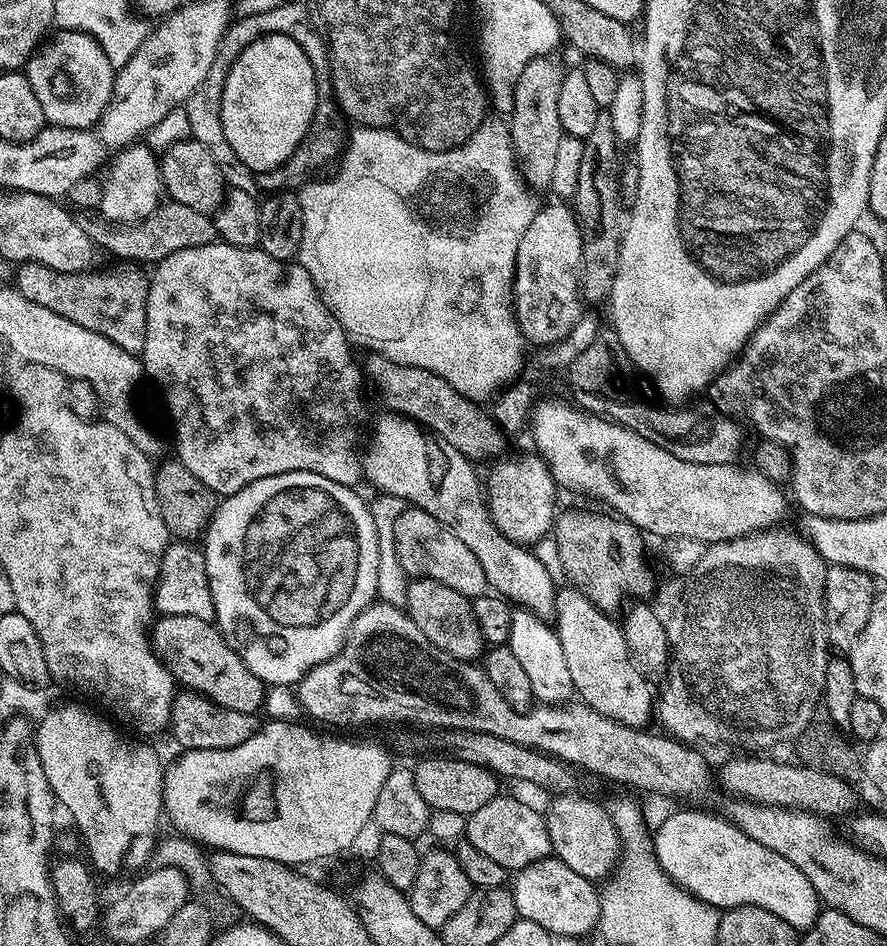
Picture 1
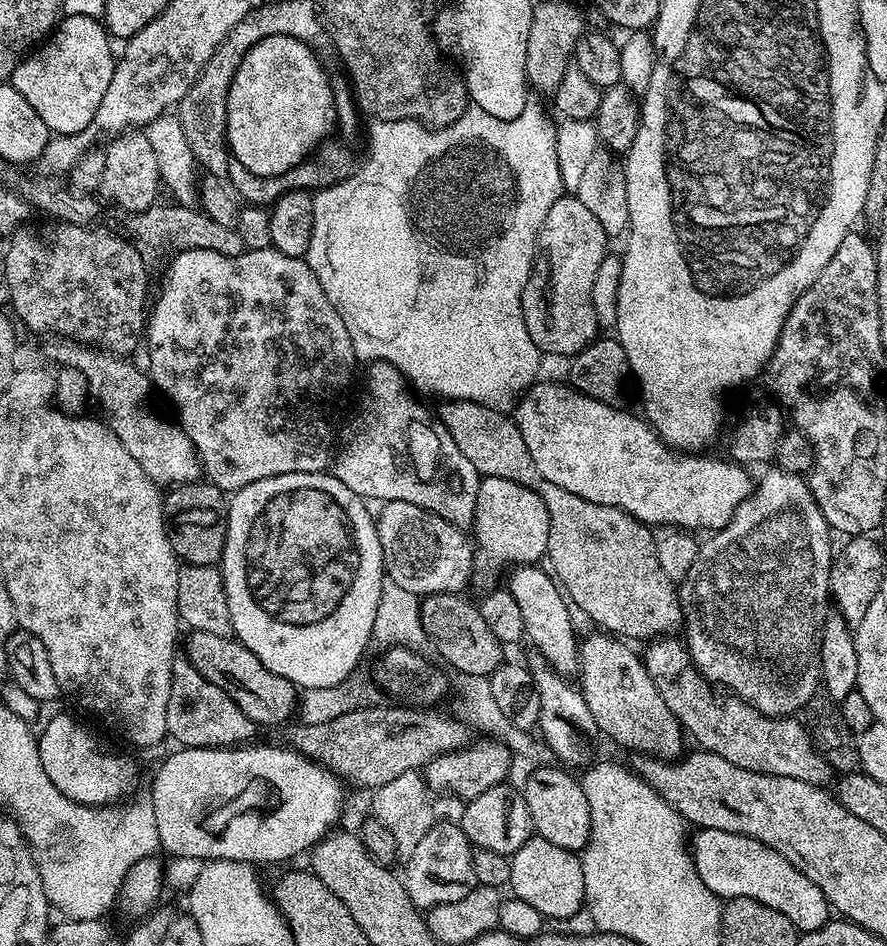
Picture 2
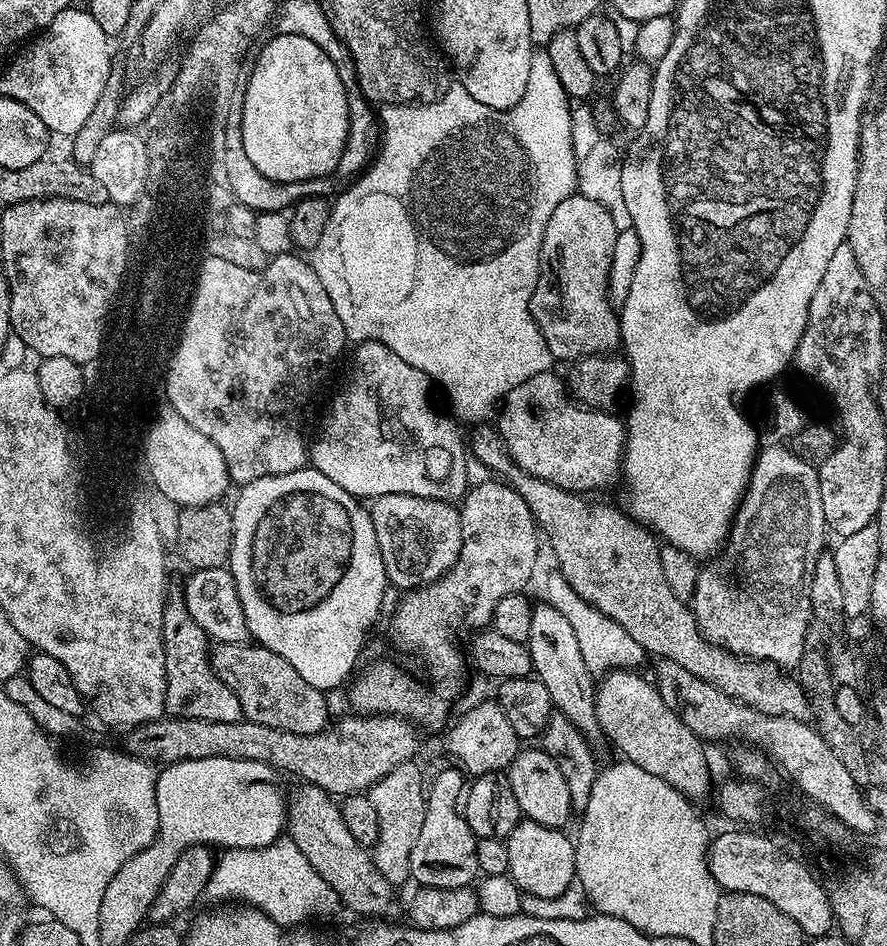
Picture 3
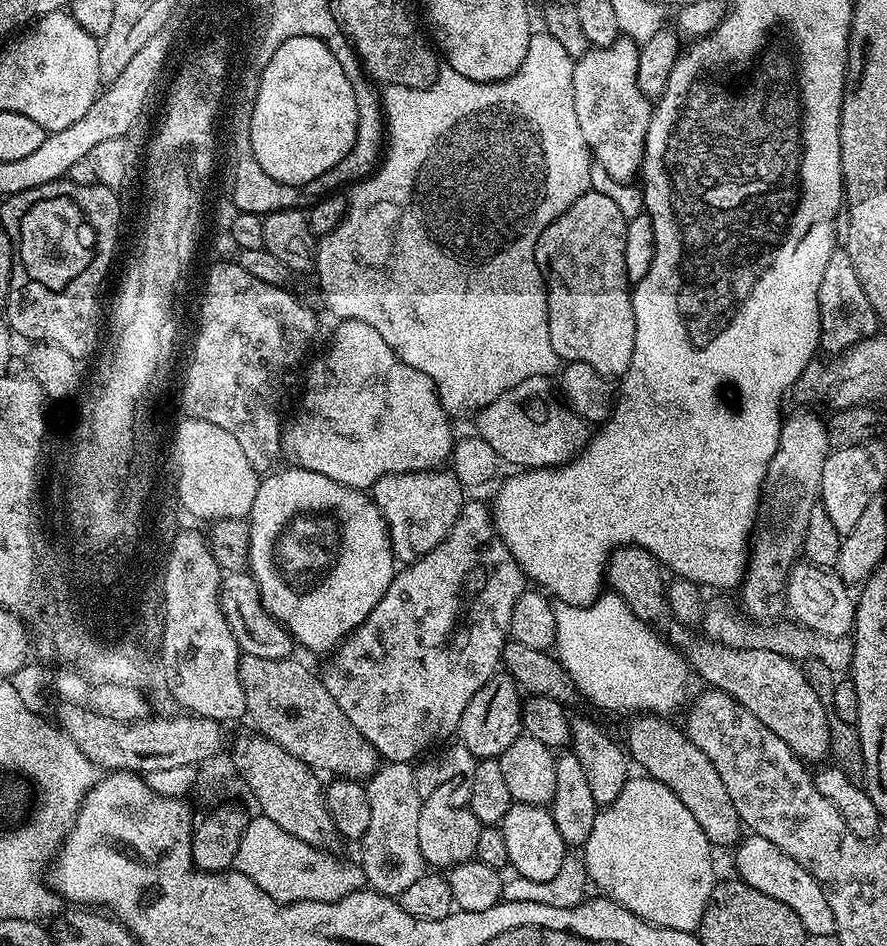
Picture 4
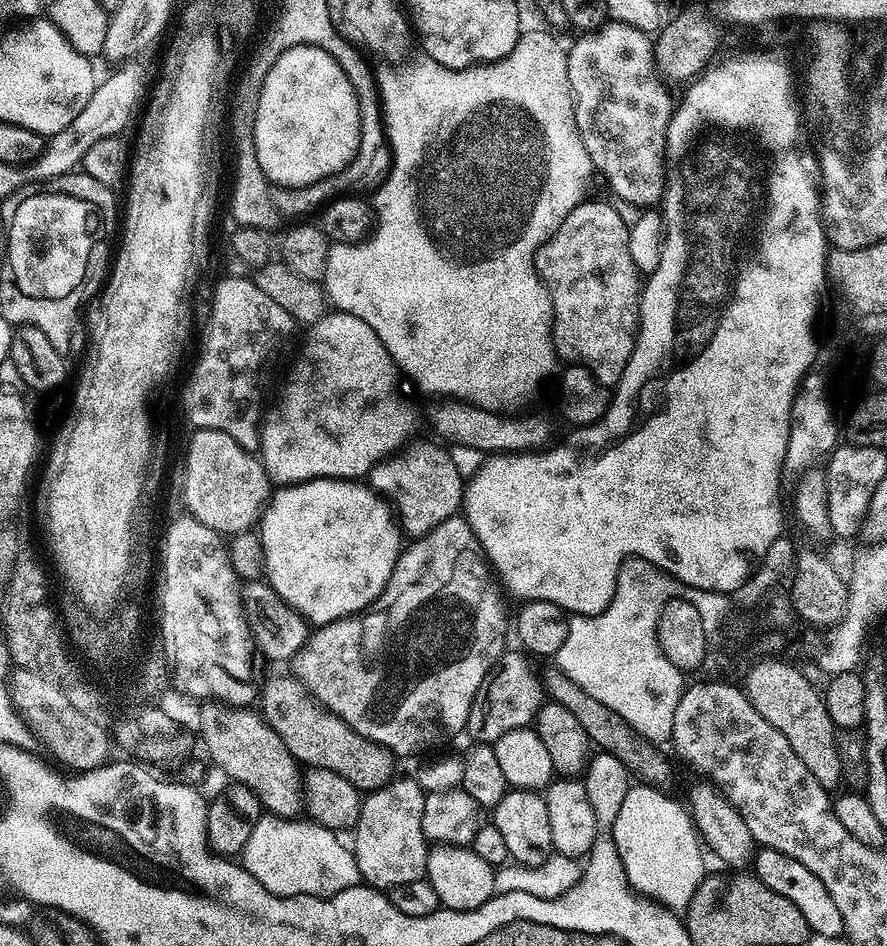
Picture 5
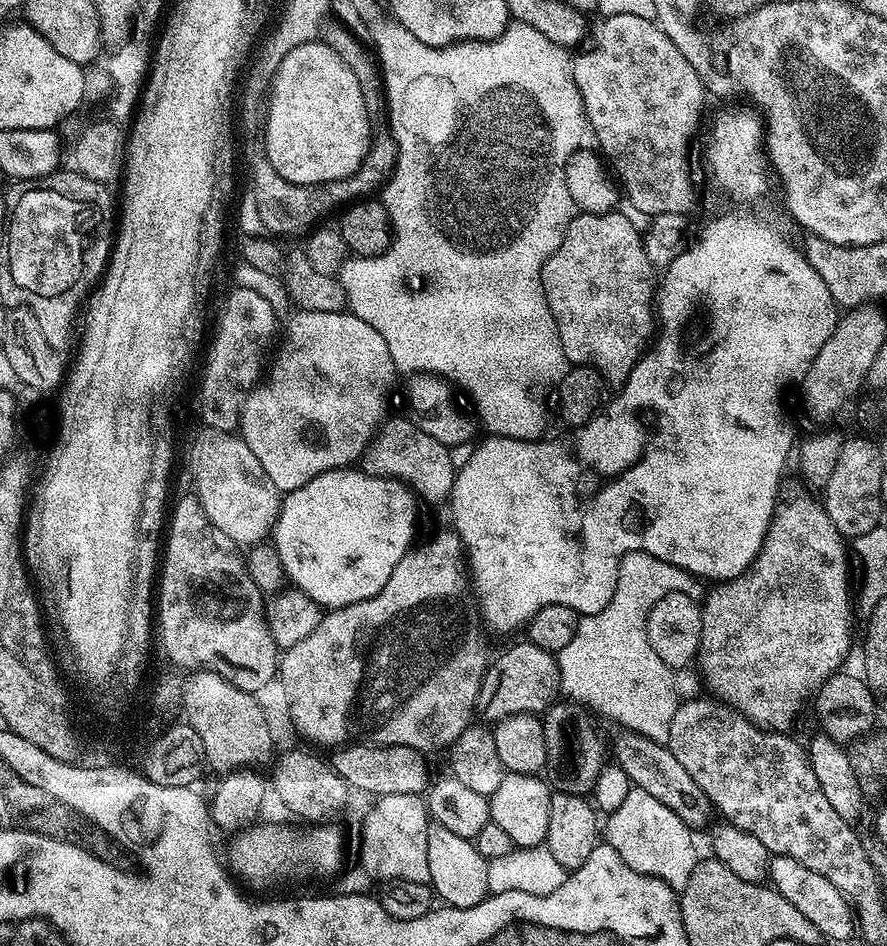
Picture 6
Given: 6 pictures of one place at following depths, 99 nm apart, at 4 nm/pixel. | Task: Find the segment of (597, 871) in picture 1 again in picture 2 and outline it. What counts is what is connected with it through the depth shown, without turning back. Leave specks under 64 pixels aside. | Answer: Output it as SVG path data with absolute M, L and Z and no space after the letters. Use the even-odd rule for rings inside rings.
M536 766L531 769L528 781L522 784L524 801L530 810L535 835L554 842L562 850L583 853L592 833L590 826L590 802L582 790L579 779L571 771L560 766Z

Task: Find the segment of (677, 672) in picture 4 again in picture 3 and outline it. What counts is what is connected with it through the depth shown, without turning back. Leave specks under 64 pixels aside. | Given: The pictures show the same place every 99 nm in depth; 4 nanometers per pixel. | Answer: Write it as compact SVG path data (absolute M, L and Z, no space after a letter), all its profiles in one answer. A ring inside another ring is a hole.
M552 570L548 576L548 581L544 584L543 599L552 604L556 610L566 614L566 622L574 630L574 635L578 638L578 650L582 650L582 658L586 662L588 671L593 674L607 674L613 670L636 670L640 663L646 659L644 649L622 630L618 622L606 618L597 608L592 608L564 581L564 576L558 570Z

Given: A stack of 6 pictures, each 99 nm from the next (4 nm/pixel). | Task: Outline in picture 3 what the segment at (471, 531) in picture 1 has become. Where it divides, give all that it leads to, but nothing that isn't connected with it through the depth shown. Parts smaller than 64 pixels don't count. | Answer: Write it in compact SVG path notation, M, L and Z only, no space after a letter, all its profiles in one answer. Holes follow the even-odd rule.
M365 340L357 343L355 348L356 353L352 356L353 372L344 384L344 392L333 398L320 424L316 441L311 441L311 467L326 474L330 482L338 482L342 490L357 498L410 494L431 500L459 501L470 487L470 456L466 451L465 437L463 440L456 429L457 421L432 409L432 400L428 397L428 376L422 374L422 370L410 366L410 362L398 358L390 346L382 346L382 342L377 340ZM540 602L532 609L530 638L528 639L528 657L532 659L532 672L550 690L552 707L559 715L570 718L574 726L590 742L601 739L600 723L596 717L596 689L593 673L588 671L582 658L582 650L578 650L578 638L570 622L566 622L566 614L562 614L552 604Z

